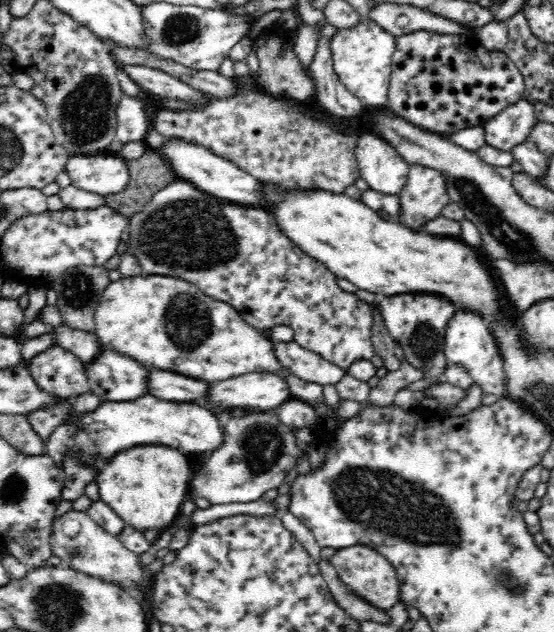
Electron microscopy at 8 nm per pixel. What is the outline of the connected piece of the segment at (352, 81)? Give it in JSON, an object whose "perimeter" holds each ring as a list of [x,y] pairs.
{"perimeter":[[[370,18],[350,28],[338,29],[331,41],[333,67],[340,82],[364,105],[382,107],[387,104],[395,37]]]}

